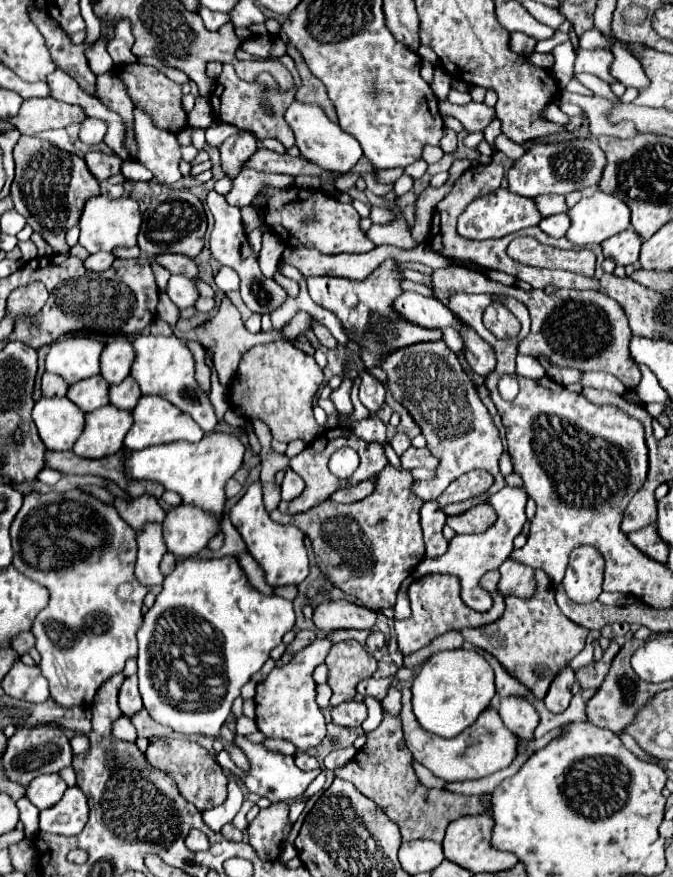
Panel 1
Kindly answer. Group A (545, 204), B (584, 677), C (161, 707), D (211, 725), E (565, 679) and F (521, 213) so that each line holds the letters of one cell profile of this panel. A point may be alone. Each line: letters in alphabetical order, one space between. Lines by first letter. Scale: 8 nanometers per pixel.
A
B
C D
E
F

